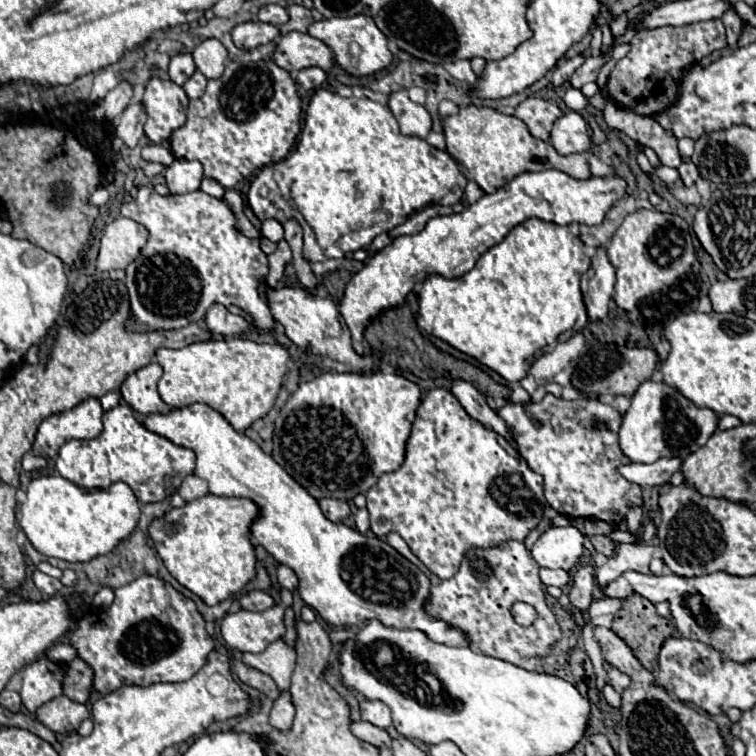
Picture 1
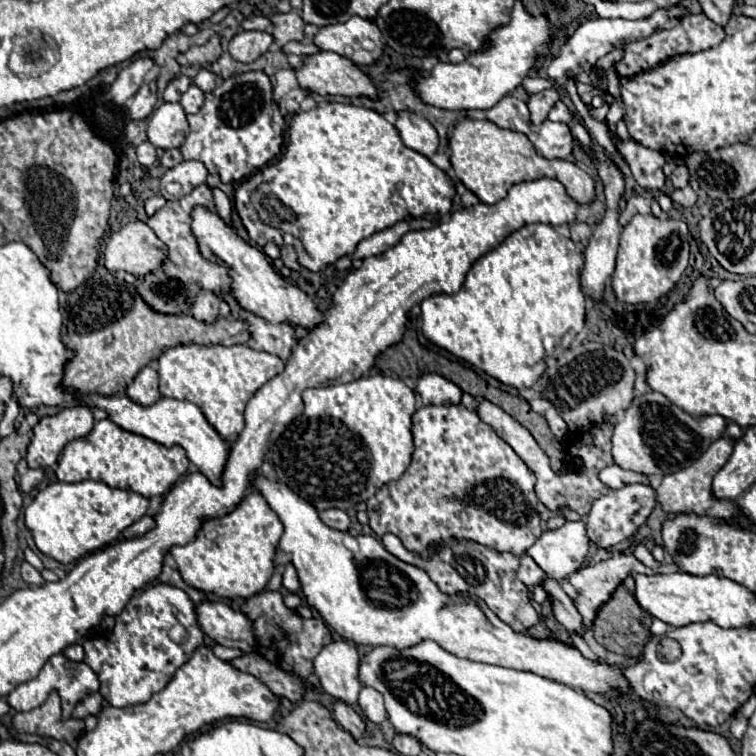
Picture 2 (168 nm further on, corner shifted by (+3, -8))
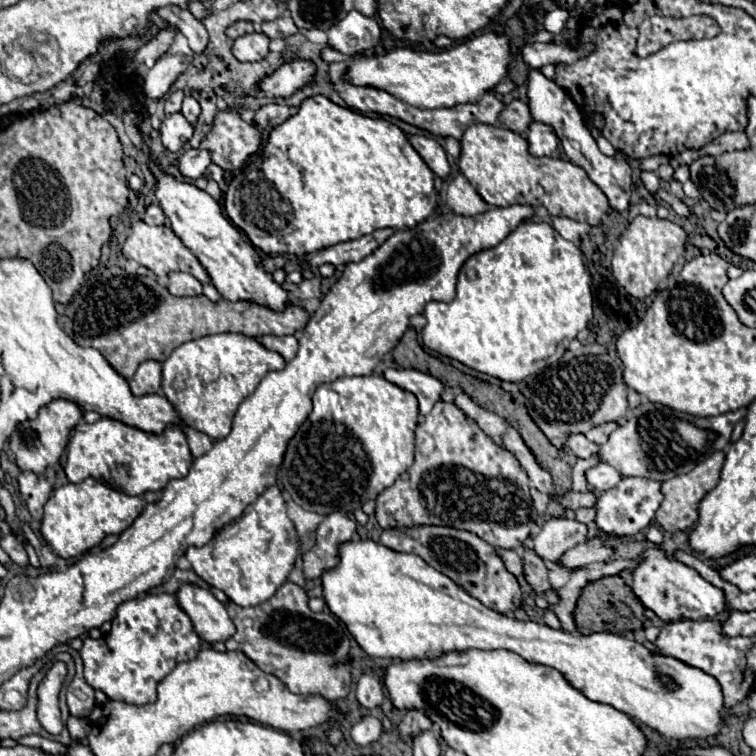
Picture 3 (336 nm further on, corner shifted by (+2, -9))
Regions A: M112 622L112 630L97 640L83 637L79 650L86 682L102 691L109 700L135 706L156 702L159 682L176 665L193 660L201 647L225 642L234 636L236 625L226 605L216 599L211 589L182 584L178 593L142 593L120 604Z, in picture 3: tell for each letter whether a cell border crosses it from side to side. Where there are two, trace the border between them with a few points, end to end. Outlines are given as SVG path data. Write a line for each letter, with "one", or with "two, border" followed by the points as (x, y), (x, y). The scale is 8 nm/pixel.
A: two, border (175, 595), (177, 603), (189, 618), (195, 633), (204, 644)

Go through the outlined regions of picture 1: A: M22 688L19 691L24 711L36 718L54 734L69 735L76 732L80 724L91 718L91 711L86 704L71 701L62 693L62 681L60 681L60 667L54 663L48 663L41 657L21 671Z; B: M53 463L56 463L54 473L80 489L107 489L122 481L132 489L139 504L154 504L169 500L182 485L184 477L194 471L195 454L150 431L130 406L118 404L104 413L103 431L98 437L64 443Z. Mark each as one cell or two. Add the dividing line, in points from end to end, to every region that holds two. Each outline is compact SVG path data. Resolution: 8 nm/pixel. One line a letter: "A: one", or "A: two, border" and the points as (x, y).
A: two, border (61, 694), (54, 696), (44, 703), (33, 716)
B: one

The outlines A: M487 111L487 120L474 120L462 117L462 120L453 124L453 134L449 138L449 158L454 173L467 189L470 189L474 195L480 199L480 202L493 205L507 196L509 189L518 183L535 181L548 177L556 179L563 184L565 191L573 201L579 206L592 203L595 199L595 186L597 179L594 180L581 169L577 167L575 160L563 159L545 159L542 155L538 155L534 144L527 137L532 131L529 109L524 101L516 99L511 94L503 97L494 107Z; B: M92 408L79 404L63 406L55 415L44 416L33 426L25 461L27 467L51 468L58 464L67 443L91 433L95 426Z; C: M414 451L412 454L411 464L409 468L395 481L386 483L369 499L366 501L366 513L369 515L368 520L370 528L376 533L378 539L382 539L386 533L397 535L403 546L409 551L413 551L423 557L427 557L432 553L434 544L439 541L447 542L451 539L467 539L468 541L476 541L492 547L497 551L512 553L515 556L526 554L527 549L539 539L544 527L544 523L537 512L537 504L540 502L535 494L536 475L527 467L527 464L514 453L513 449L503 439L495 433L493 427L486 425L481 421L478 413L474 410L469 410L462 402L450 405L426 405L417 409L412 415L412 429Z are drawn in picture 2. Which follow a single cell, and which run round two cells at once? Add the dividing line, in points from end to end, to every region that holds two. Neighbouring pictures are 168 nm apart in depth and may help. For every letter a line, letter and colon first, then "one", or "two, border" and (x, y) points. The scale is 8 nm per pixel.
A: two, border (487, 120), (503, 128), (516, 130), (526, 136)
B: one
C: one

